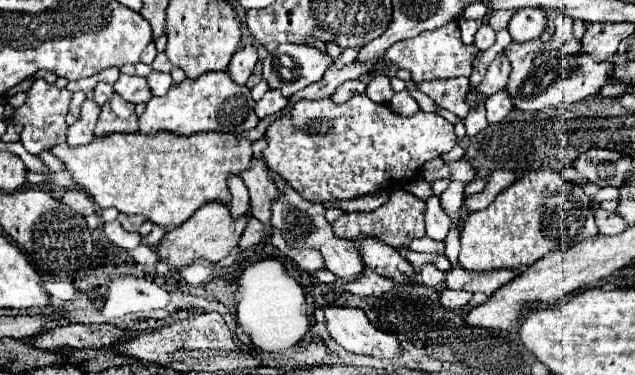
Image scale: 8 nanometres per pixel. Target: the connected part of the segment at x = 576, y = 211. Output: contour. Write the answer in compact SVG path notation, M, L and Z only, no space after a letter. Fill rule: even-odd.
M543 166L517 178L485 210L467 216L461 230L459 266L475 272L531 266L551 250L571 248L575 240L581 242L597 234L591 200L583 188L563 180L557 168Z

